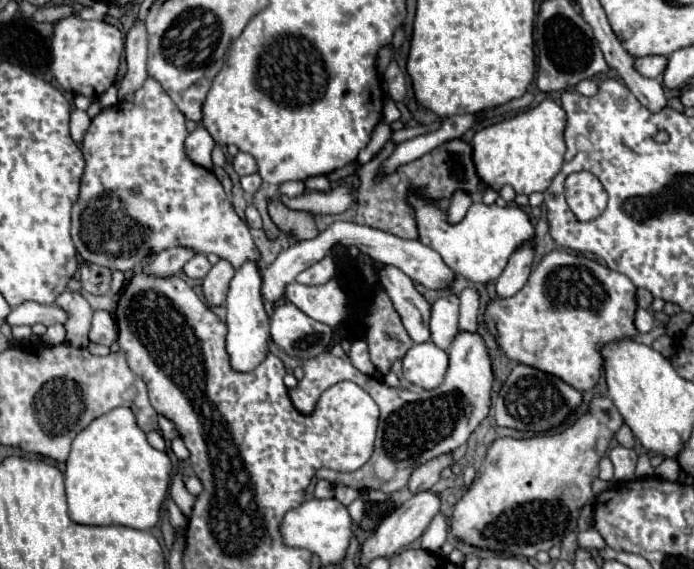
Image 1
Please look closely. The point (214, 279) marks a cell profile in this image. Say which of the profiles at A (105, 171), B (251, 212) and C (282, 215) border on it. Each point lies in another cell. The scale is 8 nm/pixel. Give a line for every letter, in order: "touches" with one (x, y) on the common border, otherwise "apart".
A: touches (229, 262)
B: apart
C: apart

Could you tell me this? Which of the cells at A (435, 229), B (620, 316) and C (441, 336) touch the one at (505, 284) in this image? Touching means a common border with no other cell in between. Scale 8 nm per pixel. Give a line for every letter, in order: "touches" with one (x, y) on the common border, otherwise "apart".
A: touches (510, 256)
B: touches (518, 291)
C: apart

